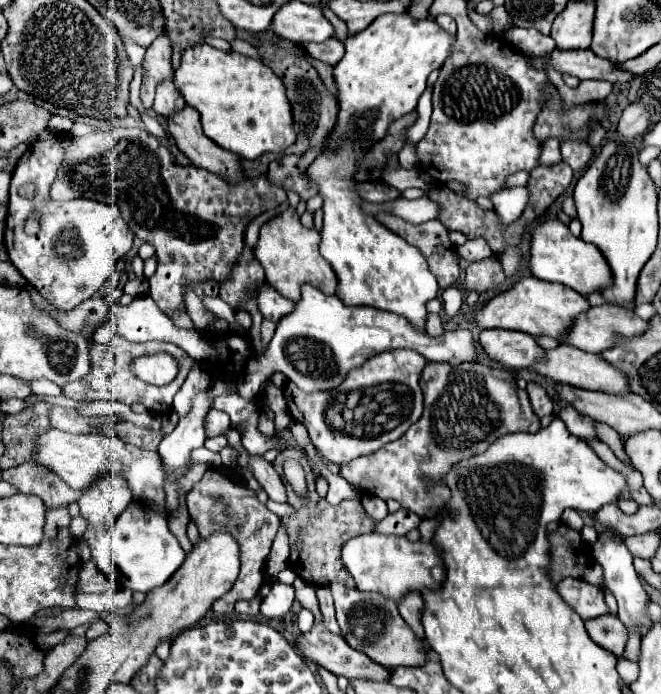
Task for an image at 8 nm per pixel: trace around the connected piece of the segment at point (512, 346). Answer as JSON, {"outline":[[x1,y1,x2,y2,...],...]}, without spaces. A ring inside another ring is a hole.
{"outline":[[484,329,480,333,480,345,490,359,512,369,530,369,544,355,544,349,532,335,510,329]]}

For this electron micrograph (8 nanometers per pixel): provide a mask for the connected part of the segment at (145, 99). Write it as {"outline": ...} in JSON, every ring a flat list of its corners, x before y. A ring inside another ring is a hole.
{"outline":[[160,35,146,51,144,59,144,77,140,87,140,101,144,109,150,109,154,103,156,85,164,79,170,79,174,75,172,63,170,63,170,41,166,35]]}

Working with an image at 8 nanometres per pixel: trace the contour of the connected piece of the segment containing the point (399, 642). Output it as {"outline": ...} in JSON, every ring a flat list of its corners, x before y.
{"outline":[[332,583,332,597,336,605,336,619,342,631,342,637,348,641,348,645,376,663,384,667,400,667,400,665,424,665,426,663,426,651,424,643,416,639,414,631,404,623,404,619,398,613,398,603,384,599,380,593,364,593,358,589,348,589,340,583]]}

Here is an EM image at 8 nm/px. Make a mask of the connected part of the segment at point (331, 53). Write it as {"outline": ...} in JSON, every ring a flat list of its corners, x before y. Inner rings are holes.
{"outline":[[328,39,324,43,306,43,306,53,326,65,336,65,344,55,344,43,338,39]]}

